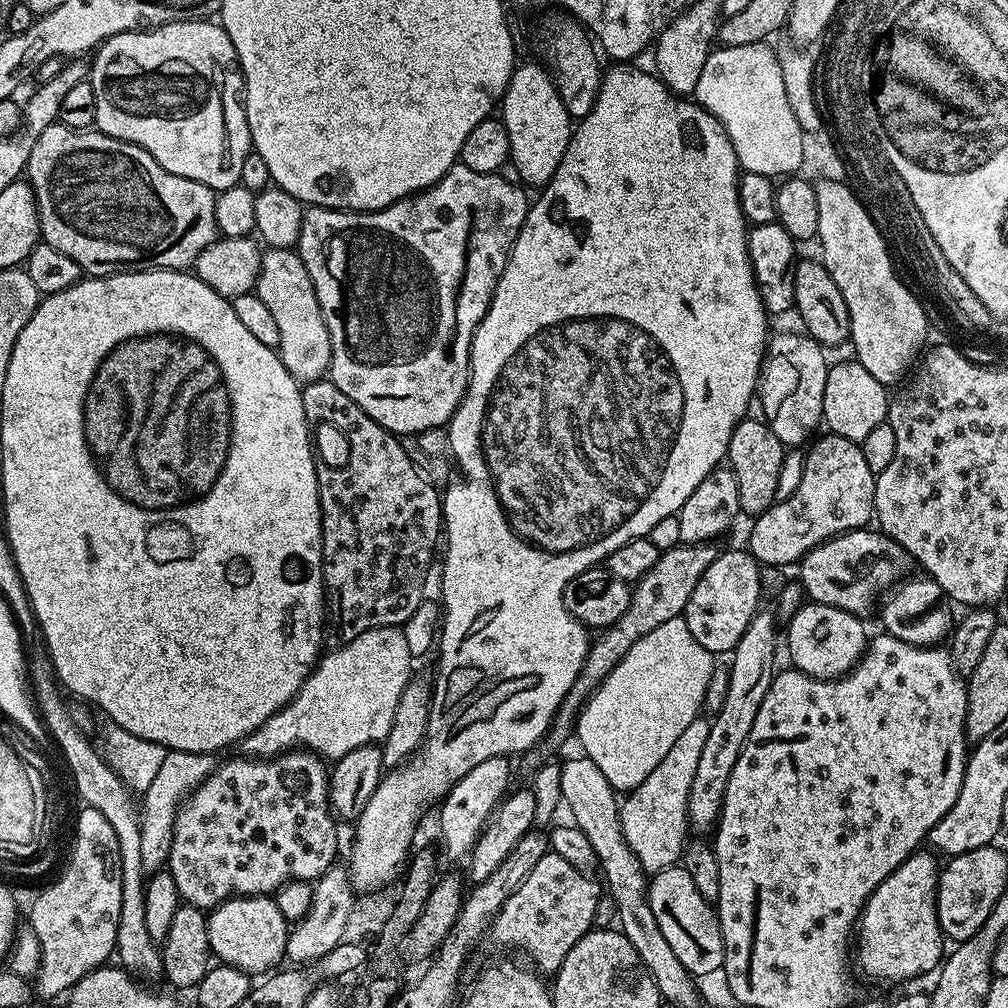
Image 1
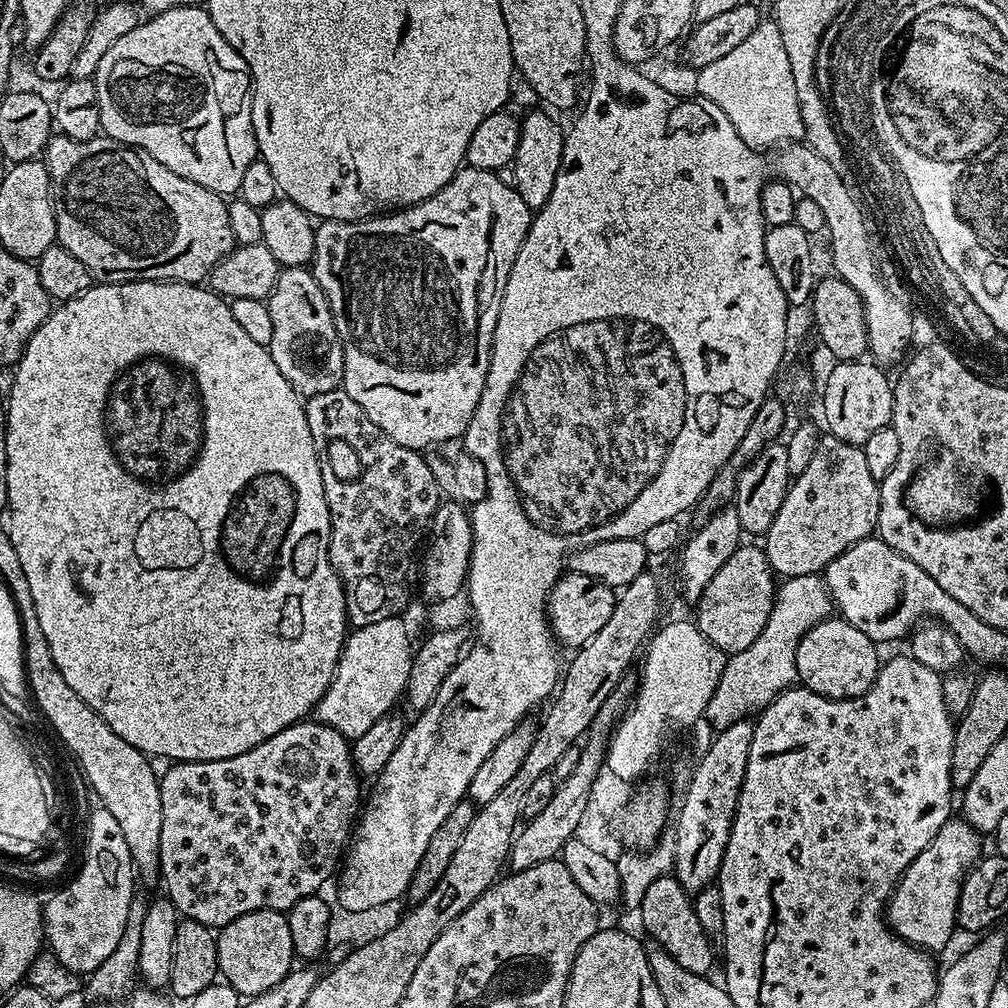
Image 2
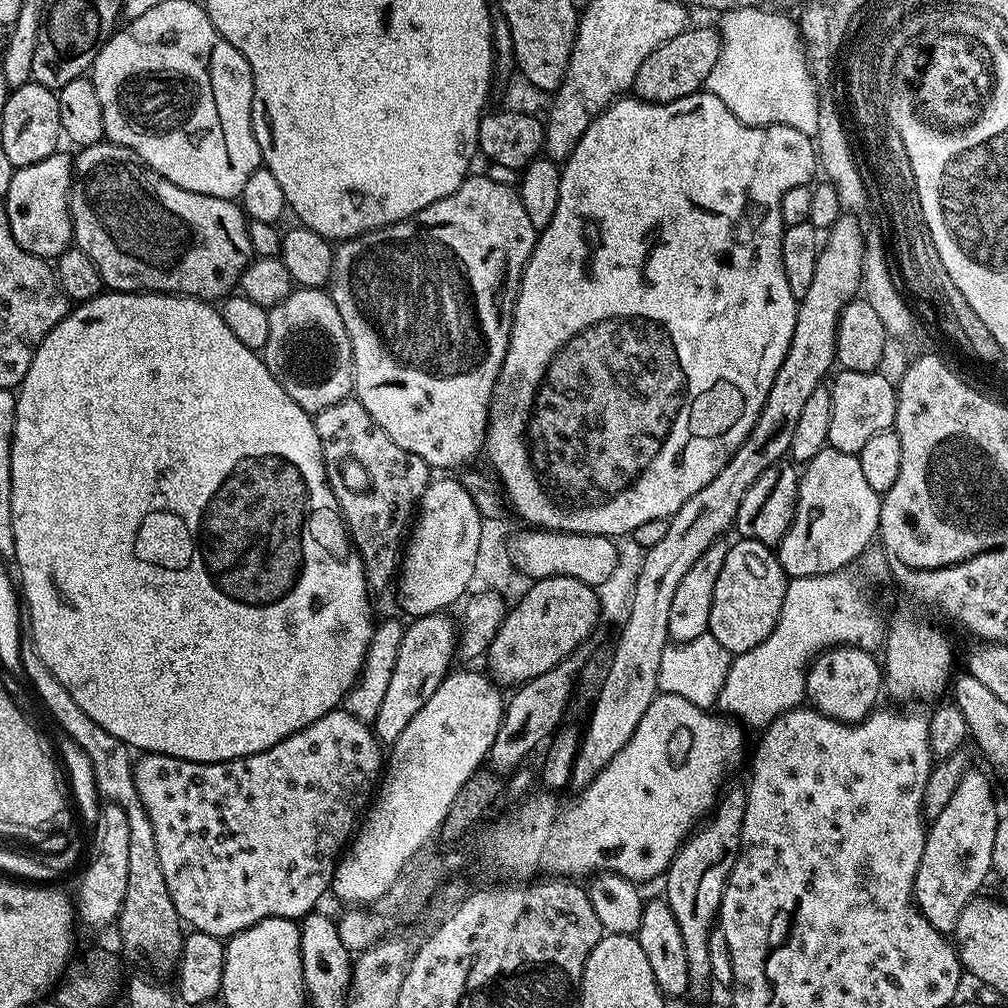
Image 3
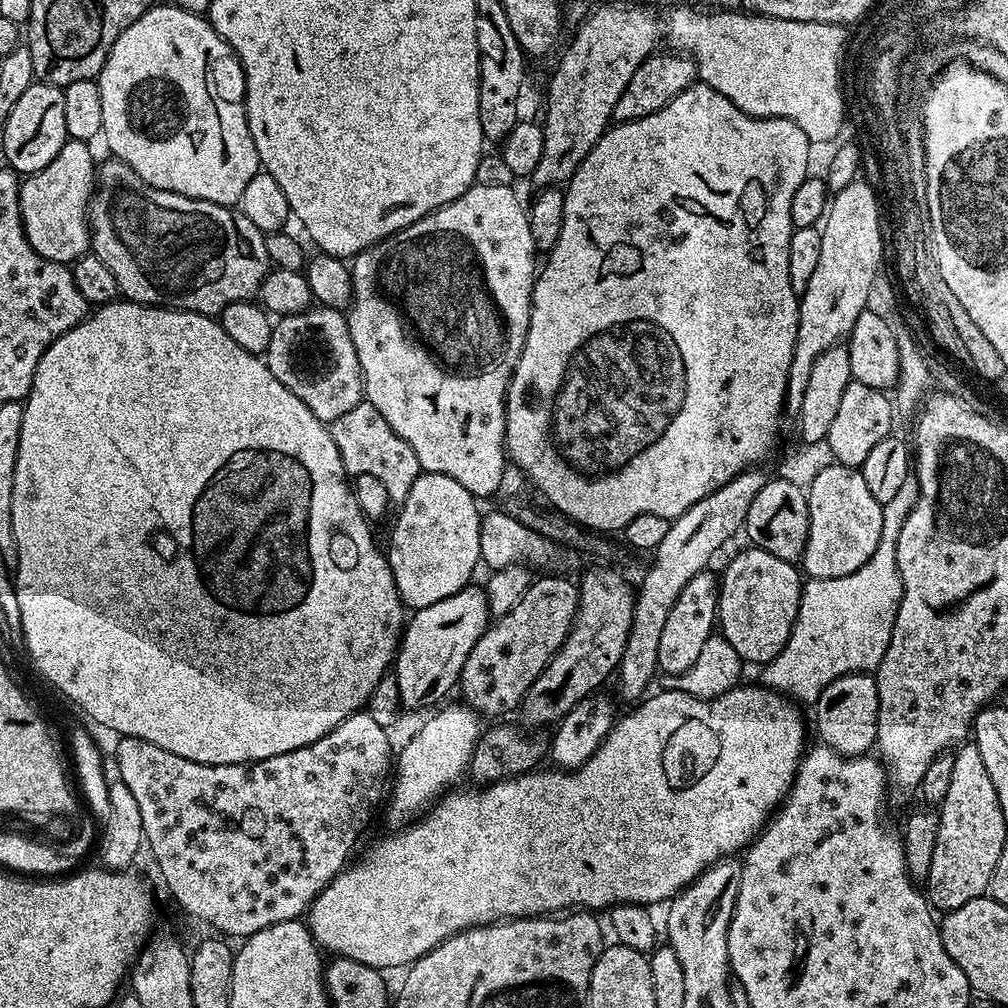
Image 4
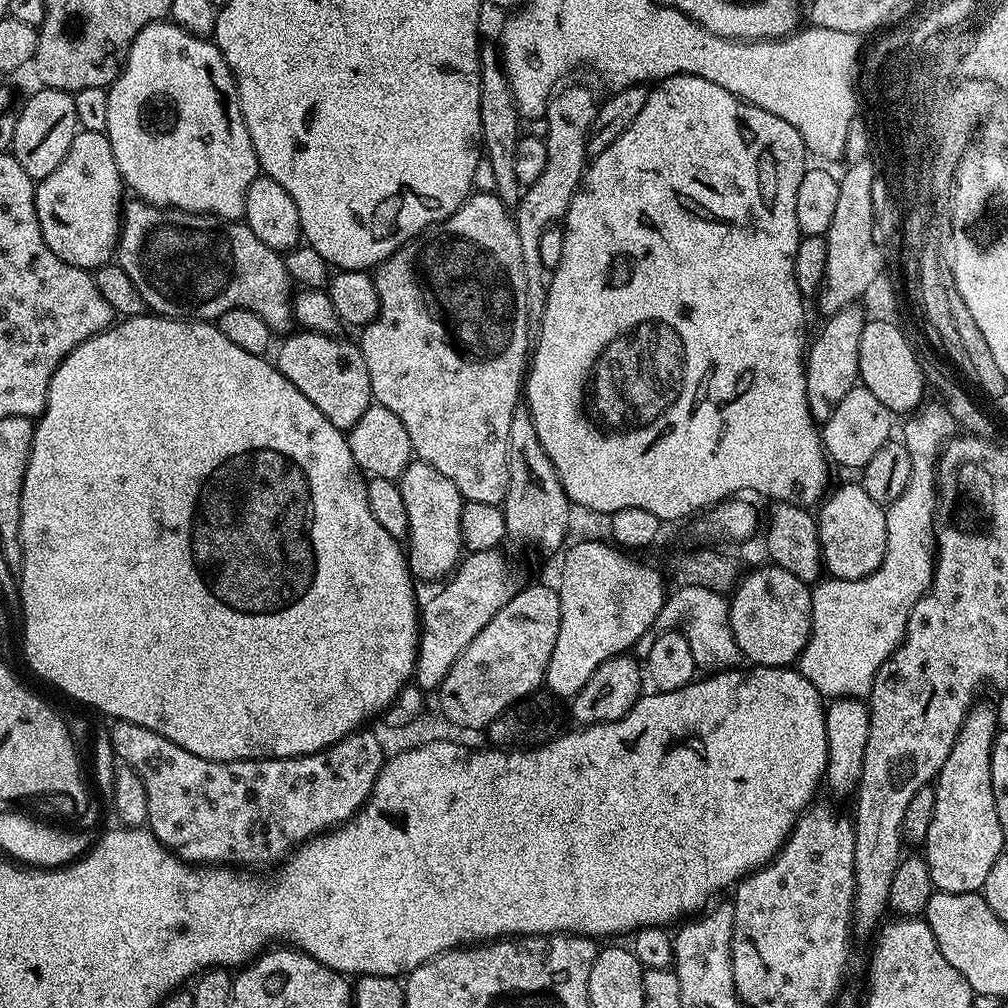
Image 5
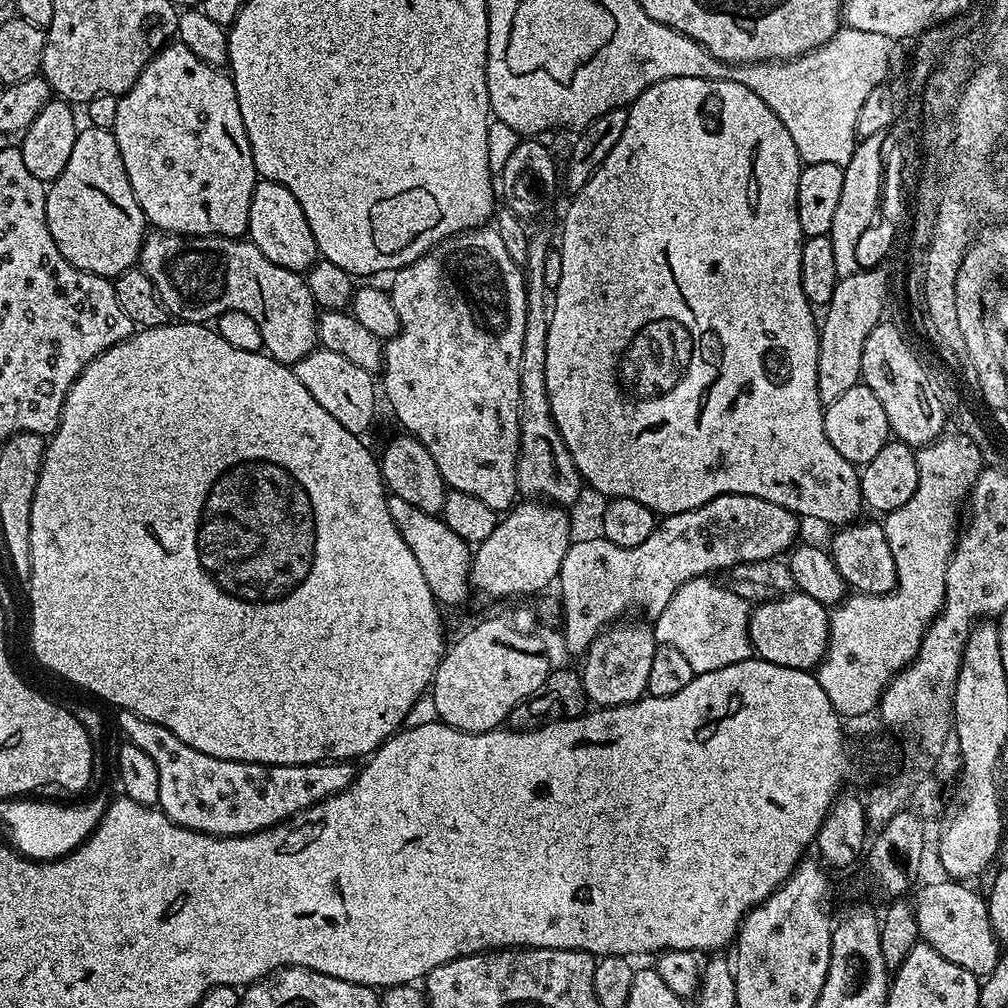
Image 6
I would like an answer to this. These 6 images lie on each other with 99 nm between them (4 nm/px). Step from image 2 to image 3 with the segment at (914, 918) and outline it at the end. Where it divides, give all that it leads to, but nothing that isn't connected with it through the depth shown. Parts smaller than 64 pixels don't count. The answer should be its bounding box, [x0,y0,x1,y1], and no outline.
[912,770,1001,934]

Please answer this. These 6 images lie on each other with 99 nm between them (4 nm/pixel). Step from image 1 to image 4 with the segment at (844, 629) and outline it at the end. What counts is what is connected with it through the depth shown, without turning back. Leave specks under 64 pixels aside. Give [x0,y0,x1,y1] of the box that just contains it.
[814,672,878,756]

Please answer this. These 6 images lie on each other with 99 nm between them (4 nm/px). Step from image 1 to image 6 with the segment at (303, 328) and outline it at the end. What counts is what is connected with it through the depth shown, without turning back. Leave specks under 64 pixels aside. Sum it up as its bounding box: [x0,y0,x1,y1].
[294,347,378,434]

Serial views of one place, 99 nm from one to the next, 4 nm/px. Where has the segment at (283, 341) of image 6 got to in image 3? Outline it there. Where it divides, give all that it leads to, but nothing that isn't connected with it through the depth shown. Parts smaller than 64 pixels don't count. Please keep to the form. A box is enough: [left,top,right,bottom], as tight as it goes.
[68,142,254,302]

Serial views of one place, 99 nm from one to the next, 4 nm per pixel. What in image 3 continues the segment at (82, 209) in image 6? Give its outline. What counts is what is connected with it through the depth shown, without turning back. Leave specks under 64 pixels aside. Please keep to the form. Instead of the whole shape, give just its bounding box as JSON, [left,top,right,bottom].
[2,150,74,262]

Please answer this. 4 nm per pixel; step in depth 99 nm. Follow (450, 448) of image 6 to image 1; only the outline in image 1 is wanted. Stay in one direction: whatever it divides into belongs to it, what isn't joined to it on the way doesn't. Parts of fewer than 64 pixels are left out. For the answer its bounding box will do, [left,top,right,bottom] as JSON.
[298,162,530,434]

